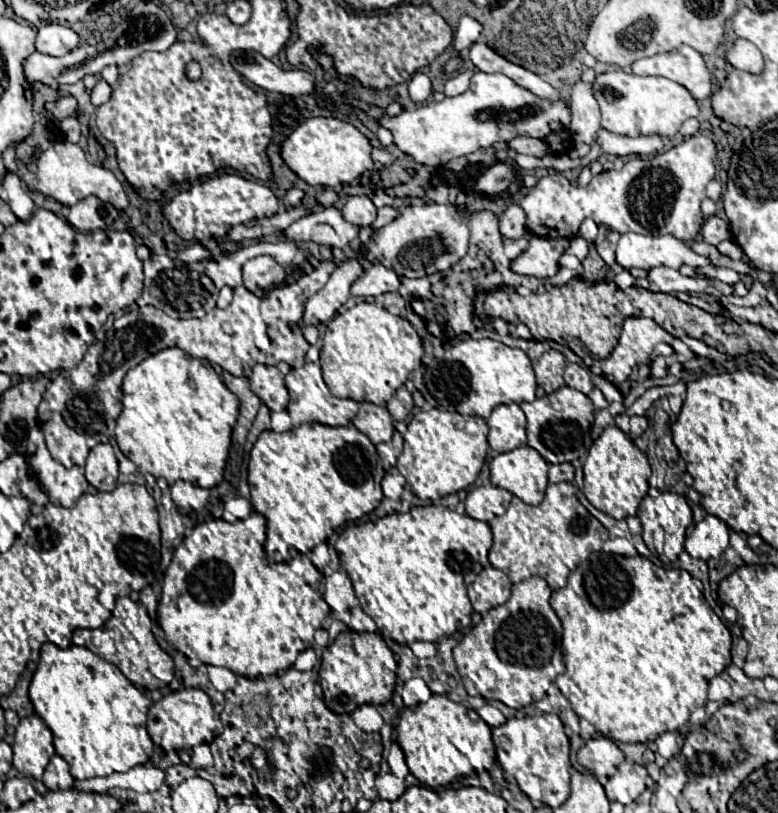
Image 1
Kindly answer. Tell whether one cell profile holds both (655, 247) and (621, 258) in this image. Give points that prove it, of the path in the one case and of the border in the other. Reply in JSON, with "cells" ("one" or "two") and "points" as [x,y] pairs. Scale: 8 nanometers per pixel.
{"cells":"one","points":[[638,253]]}

